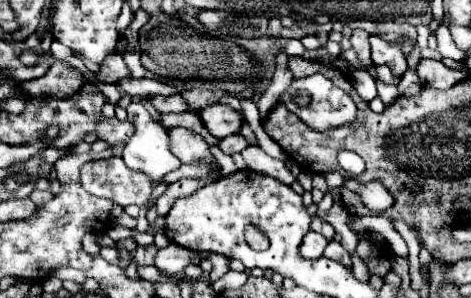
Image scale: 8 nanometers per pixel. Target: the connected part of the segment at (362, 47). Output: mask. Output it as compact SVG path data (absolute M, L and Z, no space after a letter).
M355 29L353 35L351 35L351 45L353 45L353 51L357 53L359 61L365 65L365 69L373 67L371 51L369 51L369 33L361 31L361 29Z

